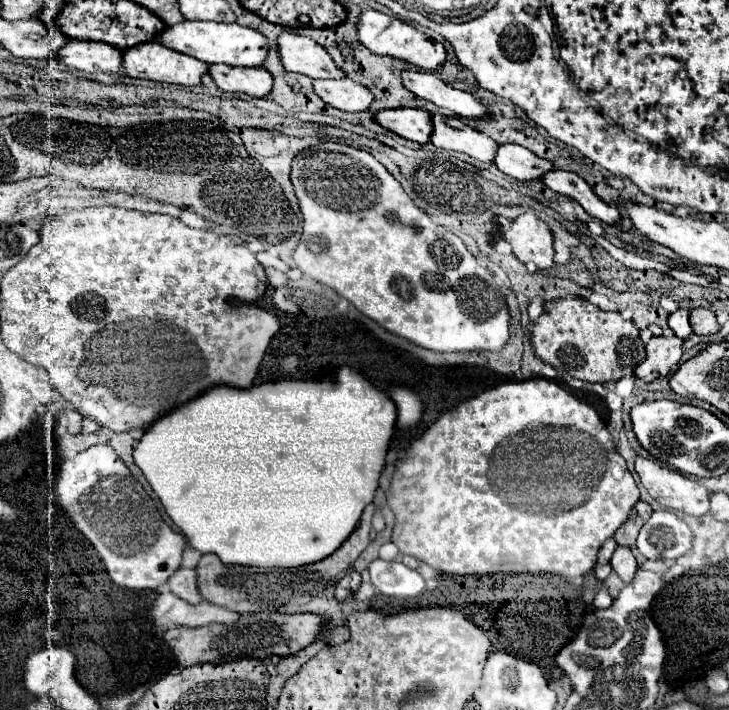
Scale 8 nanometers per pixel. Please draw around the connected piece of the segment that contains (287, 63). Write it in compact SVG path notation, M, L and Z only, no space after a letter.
M291 32L277 36L277 48L281 64L287 72L299 72L309 78L343 78L341 70L333 66L327 50L321 50L317 42Z

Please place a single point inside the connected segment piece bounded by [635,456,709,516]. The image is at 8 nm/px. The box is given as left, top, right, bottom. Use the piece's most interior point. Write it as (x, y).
(670, 488)

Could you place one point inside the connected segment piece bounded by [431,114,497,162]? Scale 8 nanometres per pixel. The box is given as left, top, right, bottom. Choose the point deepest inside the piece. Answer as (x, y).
(448, 132)

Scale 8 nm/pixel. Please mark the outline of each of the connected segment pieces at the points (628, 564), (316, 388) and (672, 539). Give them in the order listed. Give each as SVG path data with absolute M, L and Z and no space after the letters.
M617 546L613 558L611 558L611 566L613 570L617 572L617 576L623 580L623 582L631 582L635 578L635 572L637 572L637 560L635 556L631 554L629 548L623 548L623 546Z
M343 366L337 370L335 380L277 380L265 382L259 386L251 386L247 390L233 386L213 386L205 394L189 400L187 404L171 410L153 422L143 438L133 448L133 460L145 474L153 492L159 496L165 512L173 520L173 524L185 534L187 542L199 550L201 554L217 554L223 564L233 566L257 566L257 568L297 568L319 562L321 558L331 556L343 542L353 534L359 524L359 518L367 504L373 502L373 496L379 488L379 476L385 468L385 456L389 450L389 442L395 432L397 408L393 400L373 386L363 374L357 370Z
M659 510L643 524L637 536L637 550L649 560L677 560L693 546L691 528L673 512Z

